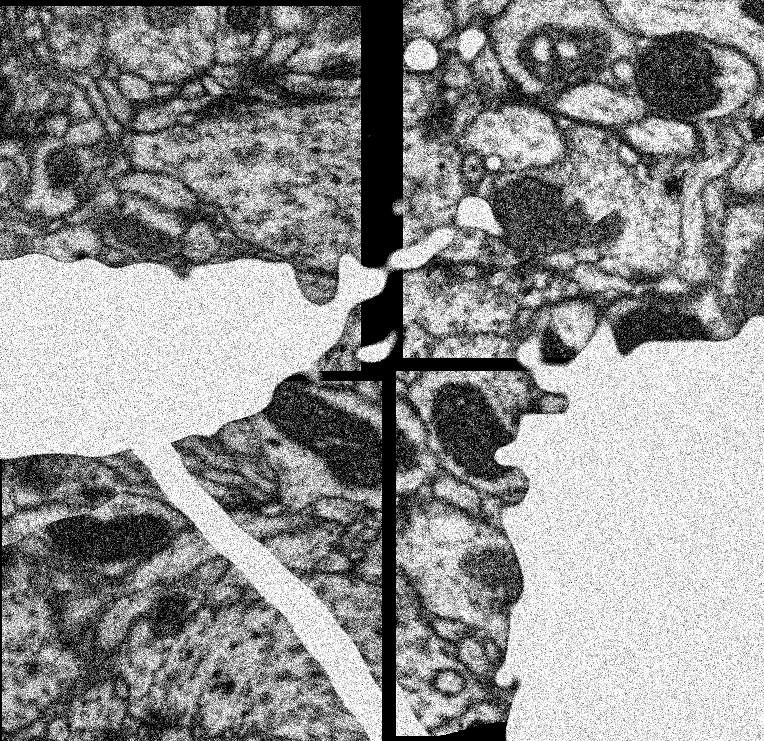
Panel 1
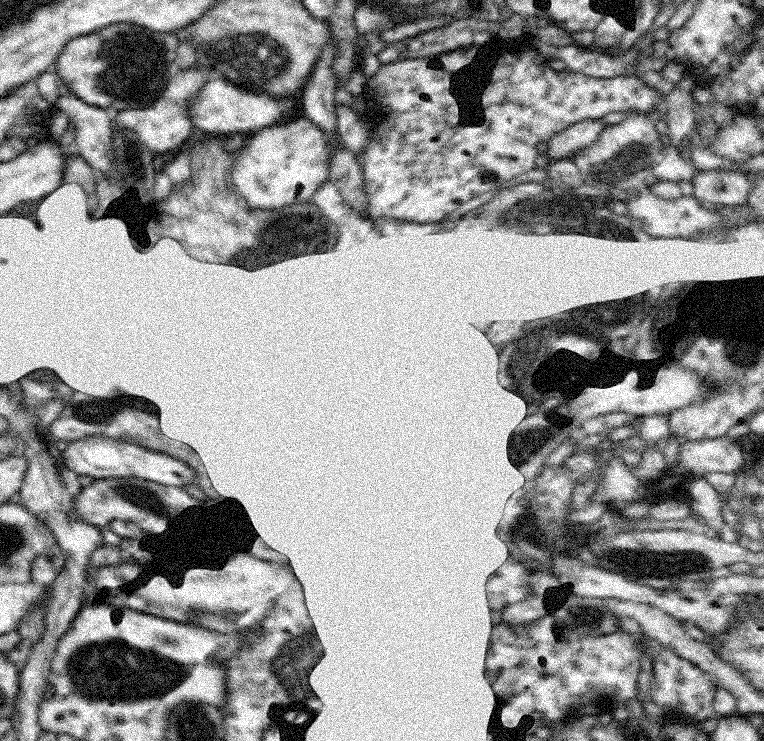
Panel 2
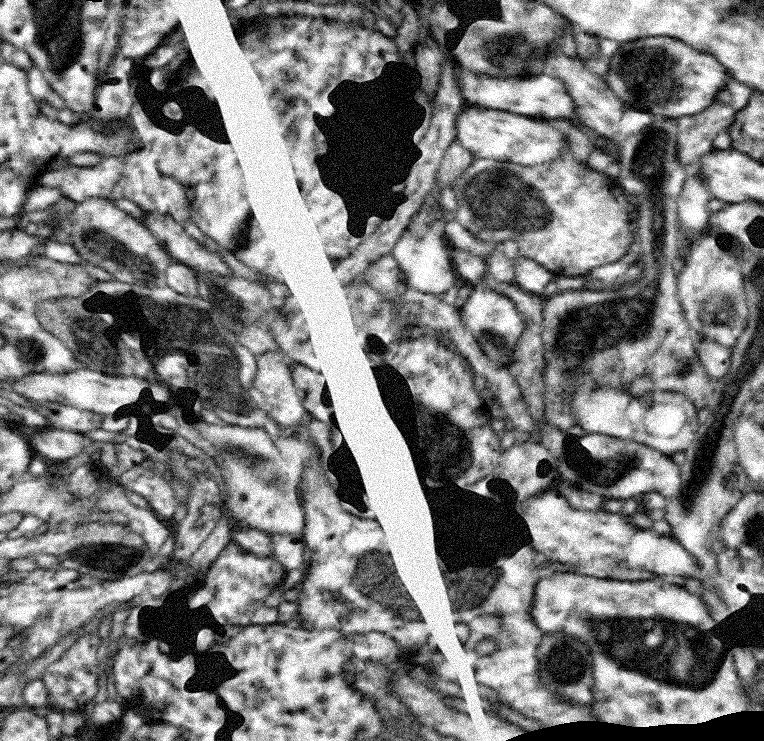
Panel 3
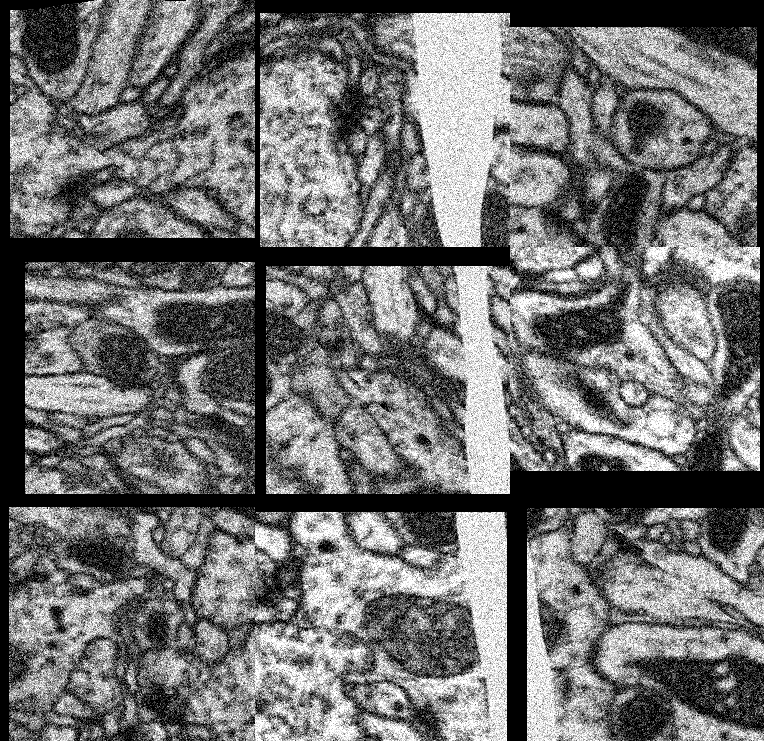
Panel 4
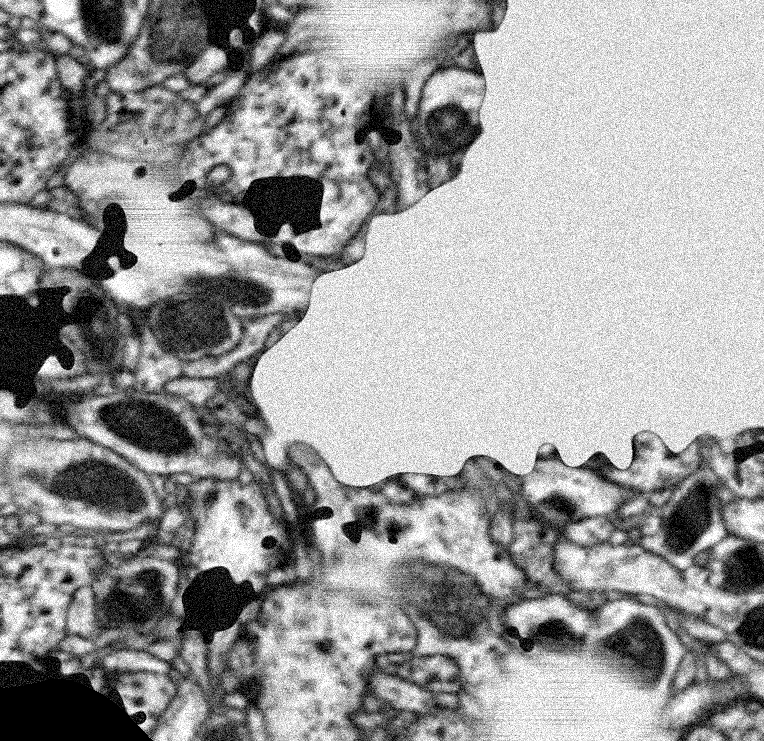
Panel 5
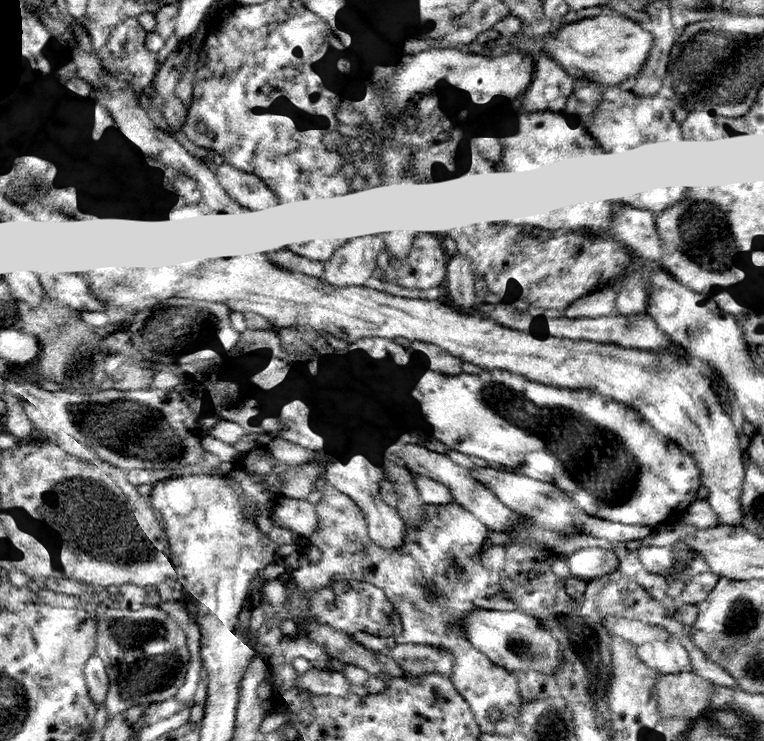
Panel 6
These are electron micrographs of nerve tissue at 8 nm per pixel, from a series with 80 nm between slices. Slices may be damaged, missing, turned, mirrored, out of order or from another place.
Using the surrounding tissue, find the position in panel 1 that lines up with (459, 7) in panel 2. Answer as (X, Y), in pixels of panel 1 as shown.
(292, 61)

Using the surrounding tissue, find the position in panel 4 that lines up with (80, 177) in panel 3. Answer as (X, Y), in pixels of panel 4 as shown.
(116, 186)

